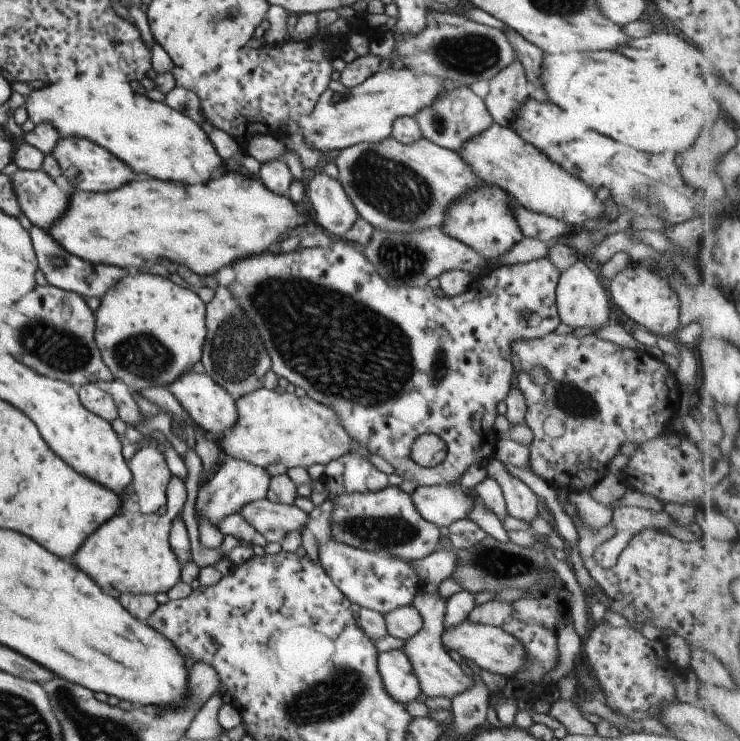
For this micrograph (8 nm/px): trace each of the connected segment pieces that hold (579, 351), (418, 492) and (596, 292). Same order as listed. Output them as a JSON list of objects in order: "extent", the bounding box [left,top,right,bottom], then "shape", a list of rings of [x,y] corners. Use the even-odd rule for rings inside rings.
[{"extent":[510,331,680,493],"shape":[[[551,331],[549,334],[538,339],[515,339],[511,341],[510,363],[516,374],[516,389],[522,394],[525,403],[524,421],[532,434],[531,443],[528,446],[529,471],[555,489],[561,489],[567,493],[569,493],[570,489],[571,492],[588,491],[589,488],[595,486],[605,476],[609,461],[618,454],[618,448],[622,447],[624,442],[642,443],[643,441],[648,441],[671,426],[674,426],[677,422],[680,405],[678,375],[672,375],[660,360],[651,357],[645,352],[623,348],[617,344],[598,338],[591,333],[584,336],[574,336],[572,333],[557,334]],[[534,366],[541,366],[541,368],[545,368],[549,372],[549,382],[545,386],[536,386],[529,380],[528,373]]]},{"extent":[408,484,471,527],"shape":[[[456,484],[449,487],[416,486],[408,495],[423,520],[438,527],[448,527],[463,519],[471,506],[470,498],[462,492],[463,489]]]},{"extent":[554,259,609,329],"shape":[[[579,259],[560,272],[556,282],[554,297],[558,319],[572,329],[582,326],[599,328],[609,323],[607,321],[609,314],[607,294],[601,287],[599,278]]]}]

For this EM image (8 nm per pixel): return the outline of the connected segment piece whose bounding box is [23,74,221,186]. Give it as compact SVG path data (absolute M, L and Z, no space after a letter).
M80 74L68 80L55 79L45 83L41 88L31 88L27 100L24 100L23 108L26 110L27 118L34 125L51 125L59 139L79 137L95 142L113 156L117 156L121 162L131 166L135 174L147 174L157 180L173 180L183 184L187 182L187 186L199 186L201 182L209 180L211 172L221 164L211 142L207 140L205 132L198 124L162 102L135 93L129 87L129 83L113 83L99 75L88 74Z

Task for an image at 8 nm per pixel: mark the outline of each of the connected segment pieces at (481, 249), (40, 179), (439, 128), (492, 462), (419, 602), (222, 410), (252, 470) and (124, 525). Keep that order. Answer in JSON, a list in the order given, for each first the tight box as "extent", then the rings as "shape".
[{"extent":[440,185,524,259],"shape":[[[477,185],[449,202],[443,211],[440,231],[474,250],[481,258],[493,259],[509,250],[524,236],[516,223],[513,198],[497,186]]]},{"extent":[11,169,73,231],"shape":[[[42,169],[36,171],[17,171],[11,176],[20,212],[33,227],[47,231],[65,213],[73,188],[61,190],[53,179]]]},{"extent":[412,85,491,152],"shape":[[[461,85],[450,91],[439,93],[436,101],[420,113],[415,113],[412,119],[417,123],[424,139],[453,152],[461,146],[461,143],[464,143],[465,139],[485,130],[491,124],[491,118],[487,114],[483,99],[477,97],[469,87]]]},{"extent":[483,458,537,522],"shape":[[[491,458],[483,465],[486,476],[499,485],[509,516],[531,522],[537,514],[537,495],[517,476],[510,474],[497,458]]]},{"extent":[401,592,473,698],"shape":[[[415,592],[411,600],[411,605],[417,610],[419,616],[423,620],[423,626],[405,642],[405,646],[401,649],[410,660],[412,671],[418,678],[421,692],[425,696],[445,696],[451,698],[463,690],[469,690],[473,686],[473,678],[459,667],[459,663],[455,663],[449,657],[449,653],[444,649],[440,641],[442,634],[442,620],[444,611],[444,600],[438,599],[435,593]]]},{"extent":[166,370,236,436],"shape":[[[192,370],[184,372],[181,376],[170,382],[166,389],[177,400],[185,414],[205,434],[219,436],[233,423],[236,424],[236,402],[219,385],[211,380],[205,373],[197,373]]]},{"extent":[194,456,270,531],"shape":[[[224,456],[214,474],[207,479],[202,487],[198,487],[194,508],[194,515],[202,516],[219,531],[221,519],[240,512],[240,509],[251,501],[263,500],[266,498],[267,485],[270,478],[264,468],[250,465],[248,462],[240,461]]]},{"extent":[71,477,185,598],"shape":[[[171,477],[166,486],[166,514],[159,516],[141,515],[129,510],[111,517],[91,534],[83,546],[71,556],[71,564],[83,570],[103,592],[111,594],[113,588],[115,598],[119,594],[151,594],[167,592],[180,579],[178,567],[172,550],[168,546],[168,532],[171,521],[181,514],[185,502],[183,480]]]}]

